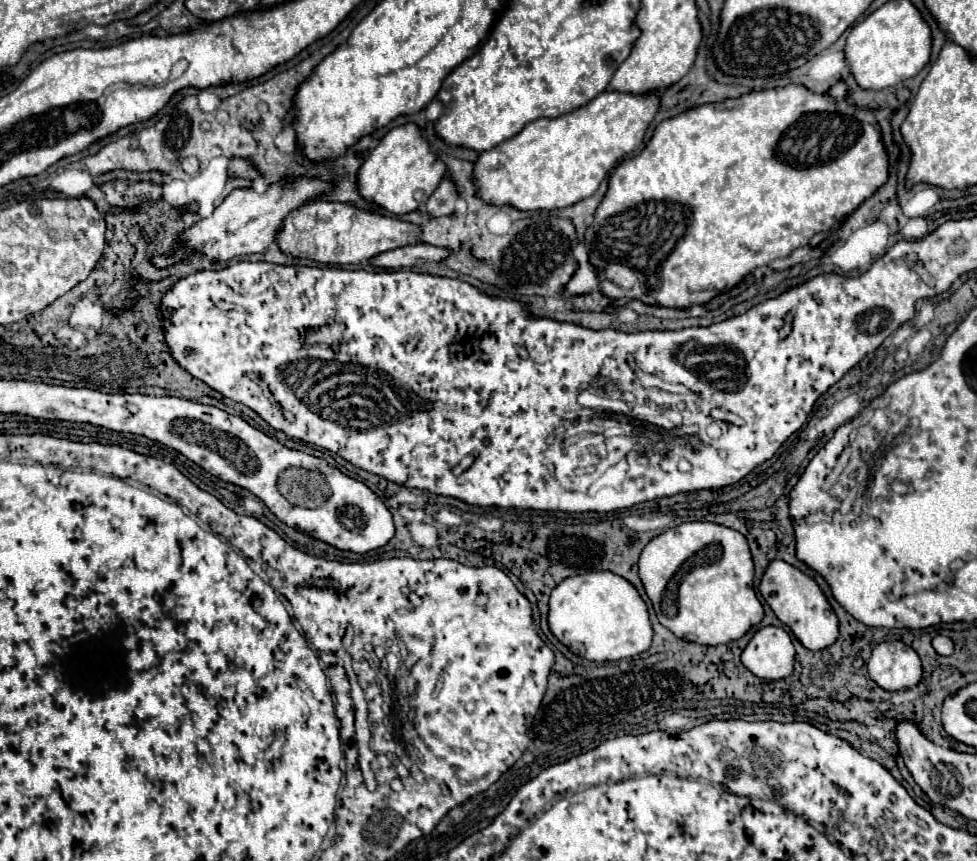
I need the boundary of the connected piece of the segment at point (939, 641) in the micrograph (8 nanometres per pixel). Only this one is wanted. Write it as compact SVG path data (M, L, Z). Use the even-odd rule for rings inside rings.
M935 636L933 638L933 648L935 648L935 652L939 654L939 656L951 656L951 638L947 638L947 636Z

